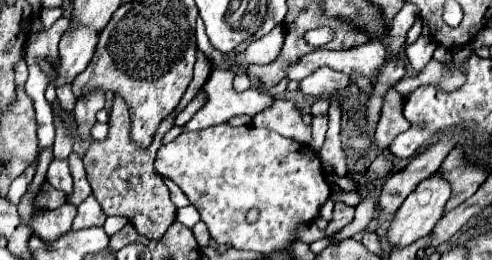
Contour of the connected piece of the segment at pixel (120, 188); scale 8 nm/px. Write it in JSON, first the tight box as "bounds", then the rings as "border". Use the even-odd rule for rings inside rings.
{"bounds":[84,51,212,241],"border":[[[196,51],[196,65],[194,65],[194,79],[188,85],[182,101],[176,109],[160,123],[158,131],[154,135],[154,141],[148,149],[138,149],[134,141],[130,139],[130,117],[128,117],[128,107],[120,95],[114,95],[112,111],[108,115],[108,135],[104,141],[92,141],[86,155],[84,155],[84,167],[86,167],[86,179],[92,187],[92,193],[100,207],[104,209],[106,215],[122,215],[126,217],[134,229],[154,241],[160,241],[172,221],[176,221],[176,207],[170,201],[168,187],[164,185],[164,179],[156,175],[154,171],[154,161],[162,137],[173,127],[176,116],[184,110],[184,107],[194,99],[194,95],[200,91],[204,81],[208,79],[208,73],[212,73],[212,63],[210,59],[202,53]],[[92,153],[92,155],[90,155]],[[156,217],[156,219],[154,219]]]}

